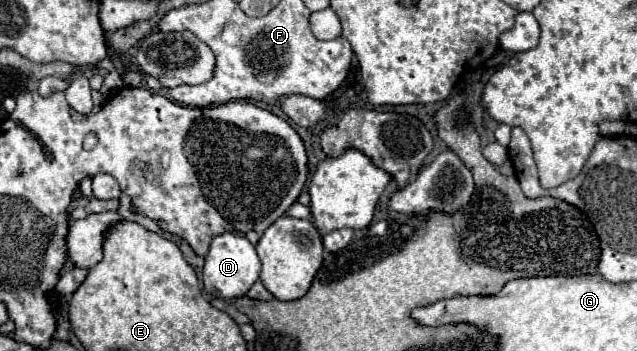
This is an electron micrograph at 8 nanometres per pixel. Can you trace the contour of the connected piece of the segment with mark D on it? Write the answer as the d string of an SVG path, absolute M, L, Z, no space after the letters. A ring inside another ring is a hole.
M222 233L212 239L210 251L206 255L202 281L204 289L208 293L216 293L222 299L234 299L248 293L248 289L254 285L254 281L260 275L260 259L256 255L256 247L238 233Z

